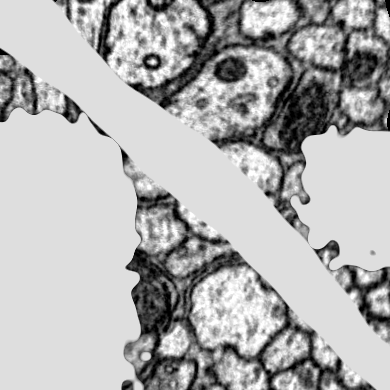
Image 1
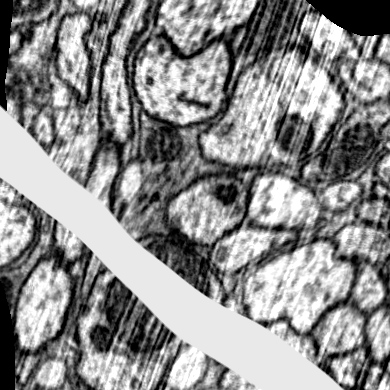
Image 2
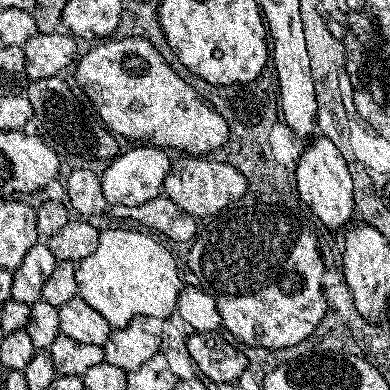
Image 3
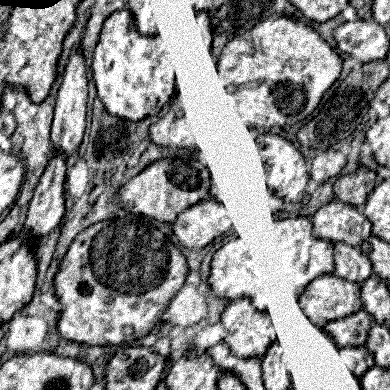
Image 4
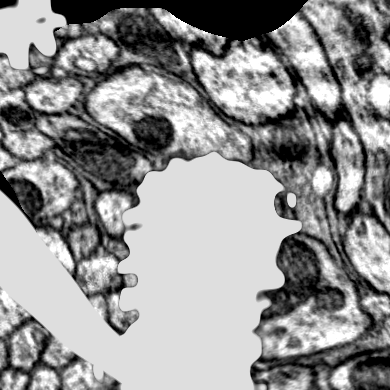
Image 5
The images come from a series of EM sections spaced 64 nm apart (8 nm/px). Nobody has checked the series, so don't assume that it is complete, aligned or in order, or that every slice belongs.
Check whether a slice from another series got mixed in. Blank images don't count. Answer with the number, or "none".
none

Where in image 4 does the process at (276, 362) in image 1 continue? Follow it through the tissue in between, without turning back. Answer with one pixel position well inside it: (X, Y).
(329, 299)

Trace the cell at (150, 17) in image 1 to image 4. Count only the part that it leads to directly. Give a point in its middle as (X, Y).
(131, 76)

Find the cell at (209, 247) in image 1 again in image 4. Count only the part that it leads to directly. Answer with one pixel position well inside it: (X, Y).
(196, 227)

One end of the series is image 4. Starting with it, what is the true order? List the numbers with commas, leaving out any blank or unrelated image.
4, 2, 5, 3, 1

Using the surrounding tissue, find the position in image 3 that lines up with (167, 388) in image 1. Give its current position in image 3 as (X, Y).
(212, 358)

